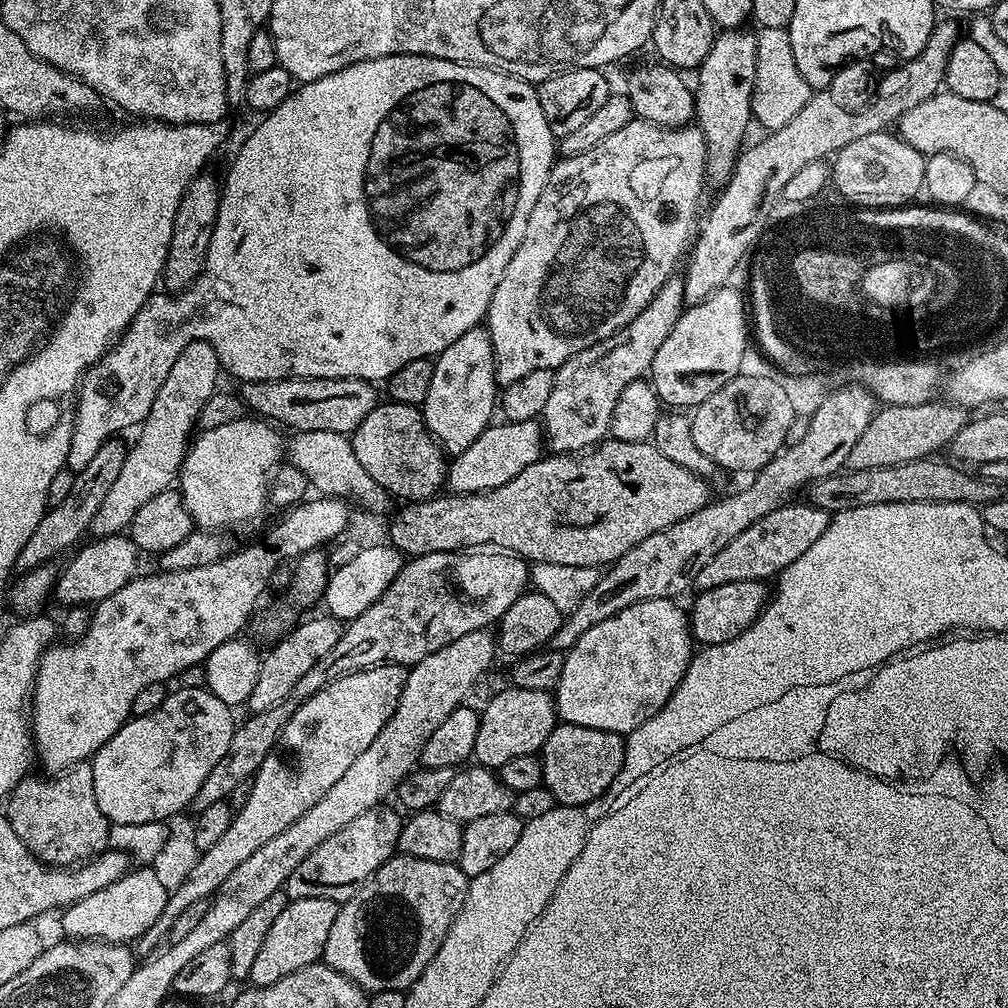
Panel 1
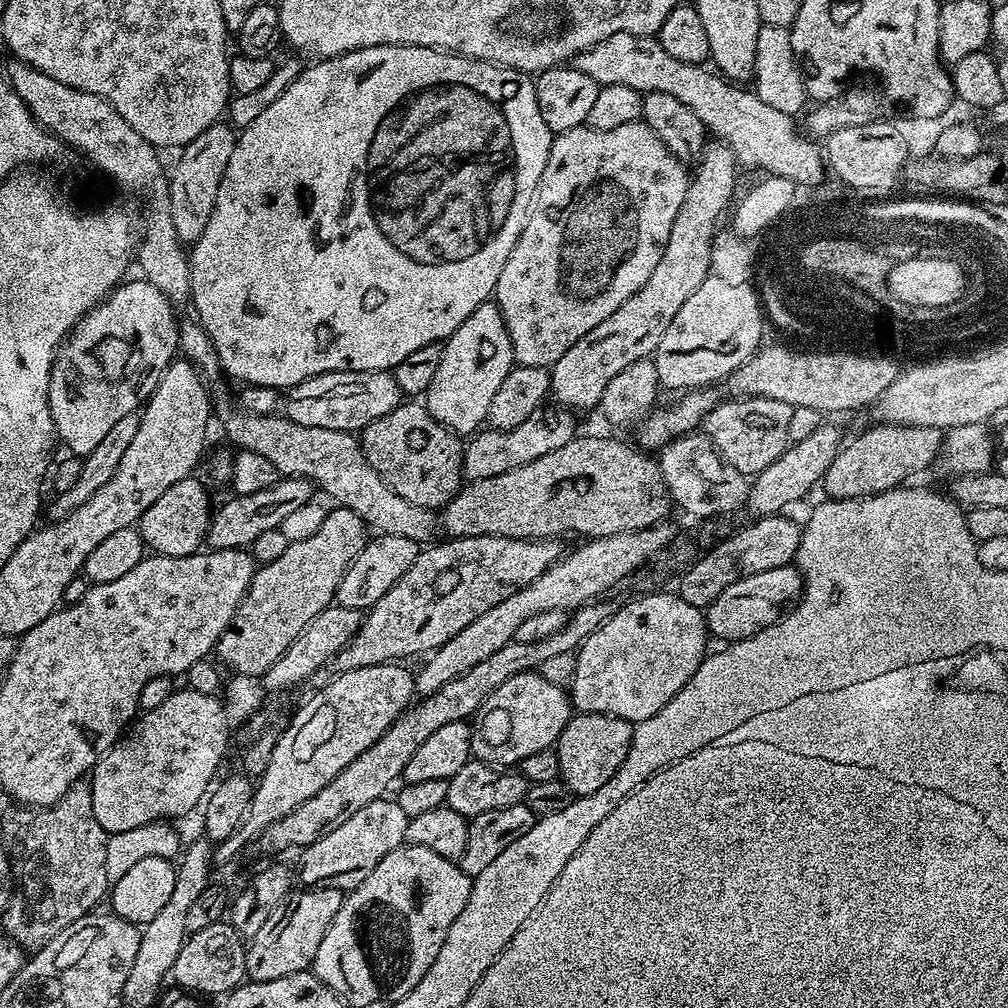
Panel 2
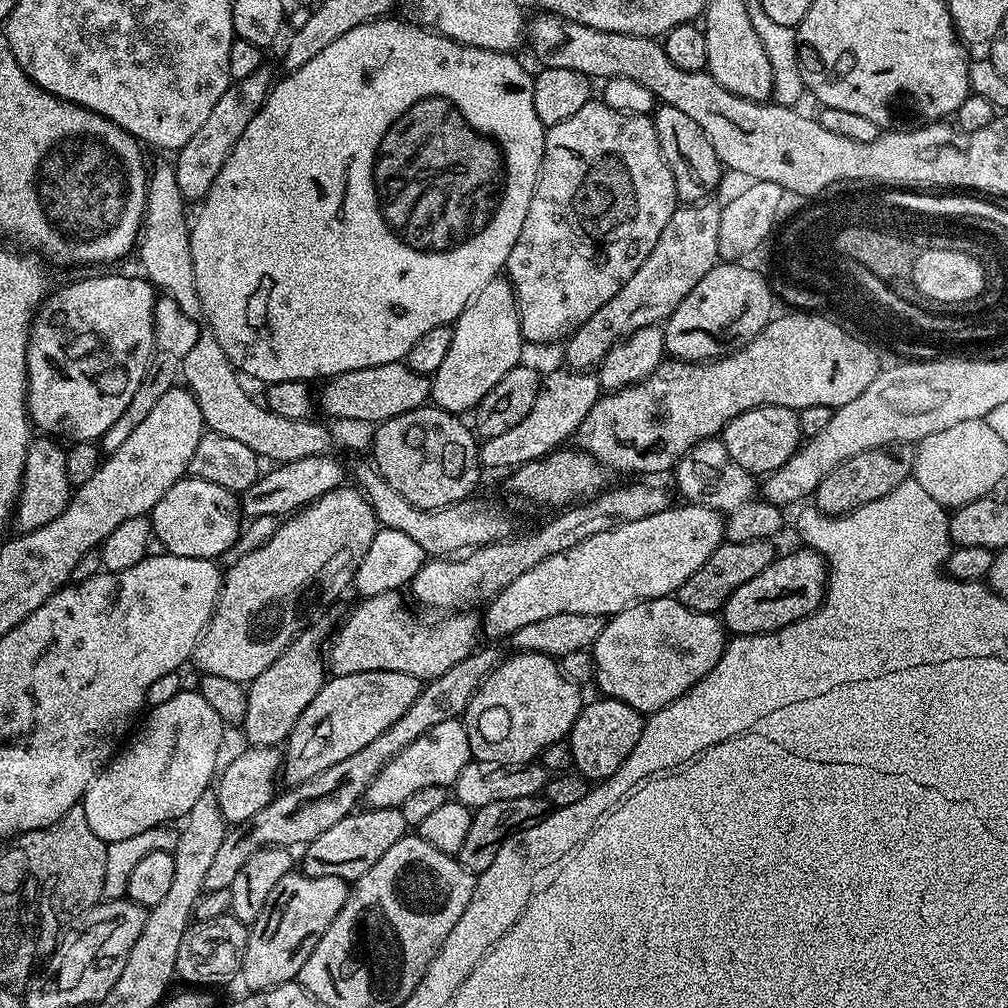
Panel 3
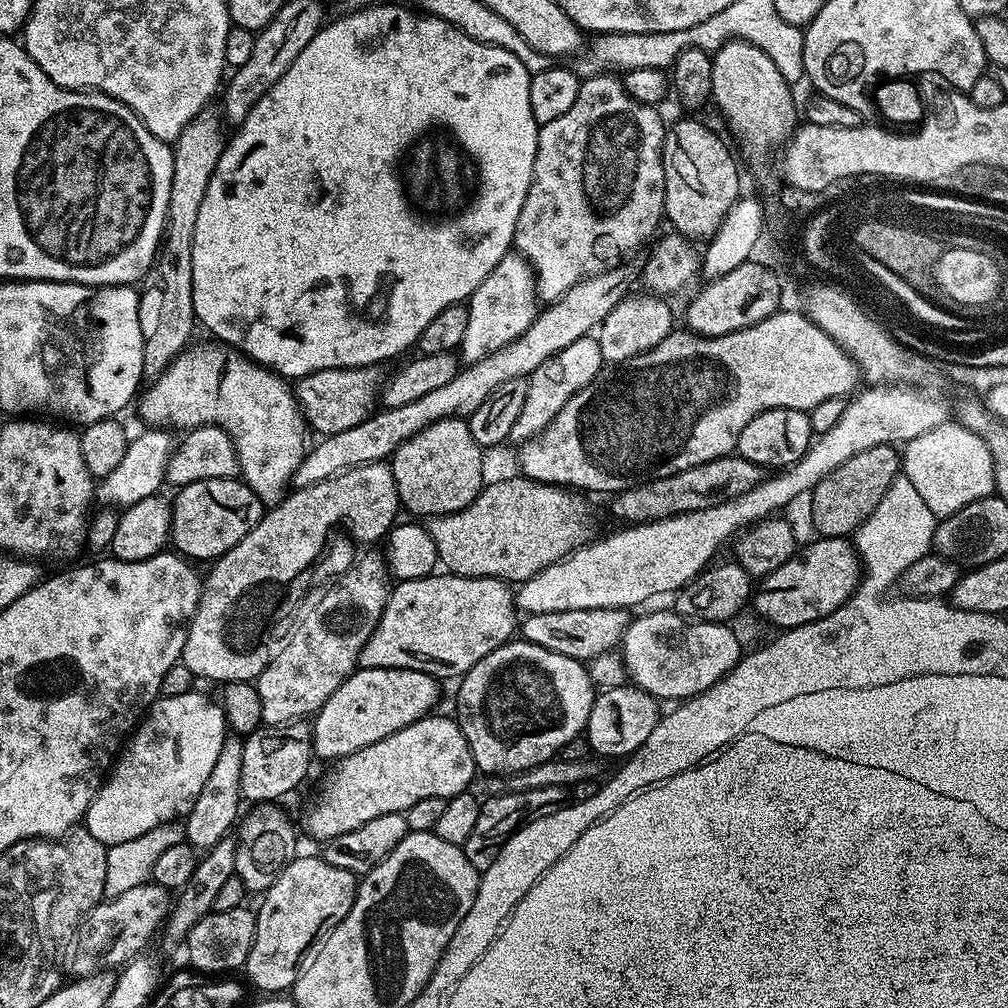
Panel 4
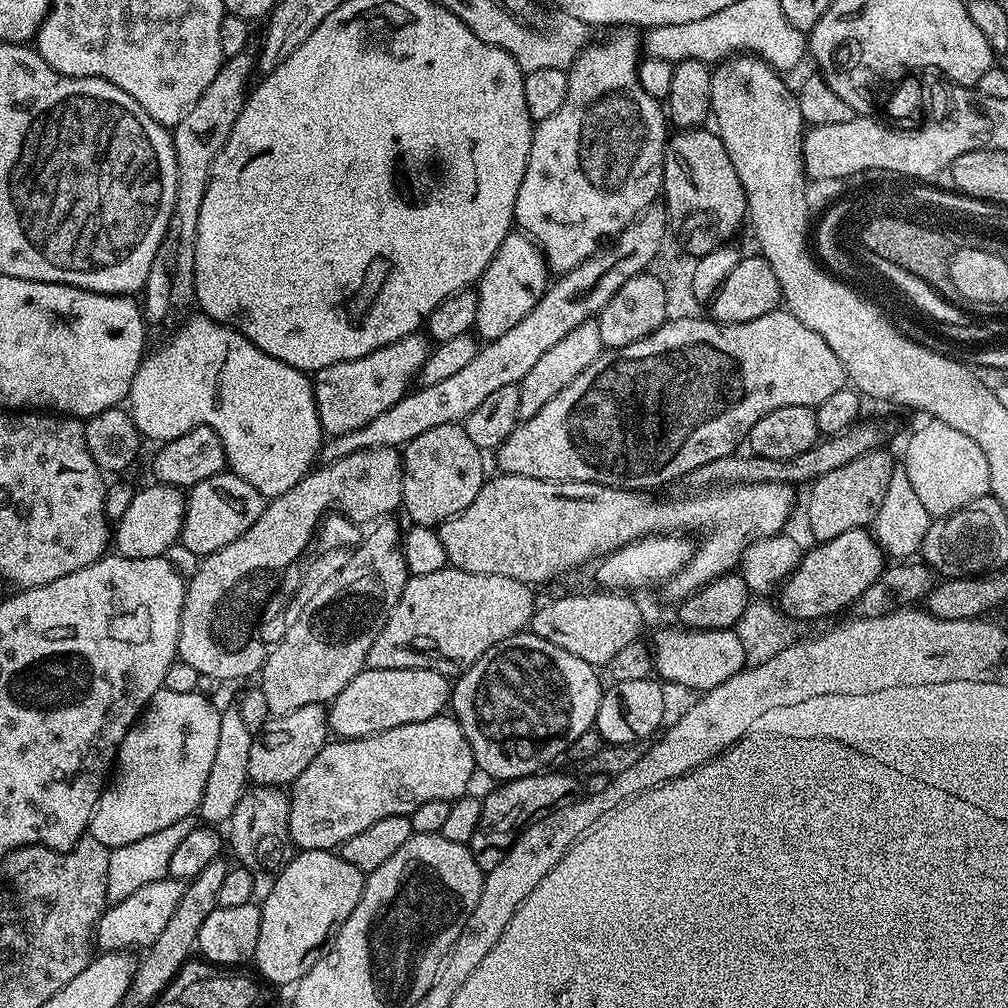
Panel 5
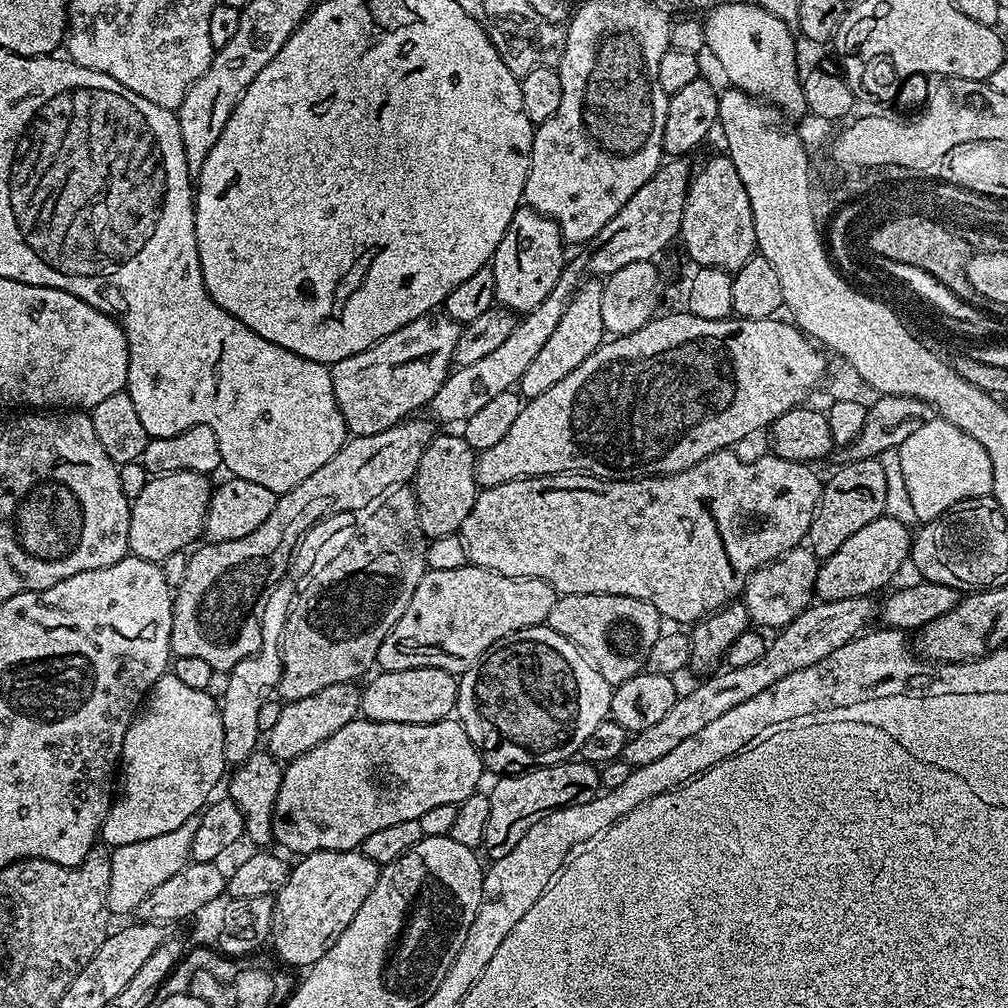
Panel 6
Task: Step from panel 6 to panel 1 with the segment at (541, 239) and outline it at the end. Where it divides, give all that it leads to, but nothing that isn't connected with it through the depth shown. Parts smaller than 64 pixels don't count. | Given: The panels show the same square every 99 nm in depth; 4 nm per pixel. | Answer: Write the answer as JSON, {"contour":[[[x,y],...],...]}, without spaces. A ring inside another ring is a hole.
{"contour":[[[487,327],[466,330],[458,342],[450,342],[434,360],[434,378],[422,405],[424,424],[428,433],[436,437],[449,457],[462,454],[478,434],[487,432],[493,423],[492,411],[498,408],[496,383],[496,355]]]}

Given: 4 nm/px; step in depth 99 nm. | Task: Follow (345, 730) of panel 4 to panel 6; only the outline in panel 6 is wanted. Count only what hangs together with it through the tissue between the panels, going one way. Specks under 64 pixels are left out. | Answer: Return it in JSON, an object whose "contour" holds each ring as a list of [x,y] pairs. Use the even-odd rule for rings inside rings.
{"contour":[[[415,668],[380,674],[377,677],[376,684],[363,685],[360,694],[360,710],[365,720],[433,724],[441,718],[451,717],[456,711],[458,680],[446,670]]]}

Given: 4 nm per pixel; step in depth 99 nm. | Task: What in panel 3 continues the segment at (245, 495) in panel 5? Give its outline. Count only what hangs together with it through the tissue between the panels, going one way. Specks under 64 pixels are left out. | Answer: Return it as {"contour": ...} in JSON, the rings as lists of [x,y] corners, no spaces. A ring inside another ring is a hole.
{"contour":[[[189,475],[174,482],[174,486],[170,486],[170,490],[166,490],[162,498],[158,498],[150,513],[155,543],[160,543],[167,555],[207,560],[216,560],[223,552],[228,552],[235,546],[236,539],[240,536],[240,520],[242,521],[242,500],[237,493],[226,490],[226,486],[218,486],[218,482],[206,482],[202,478]]]}

